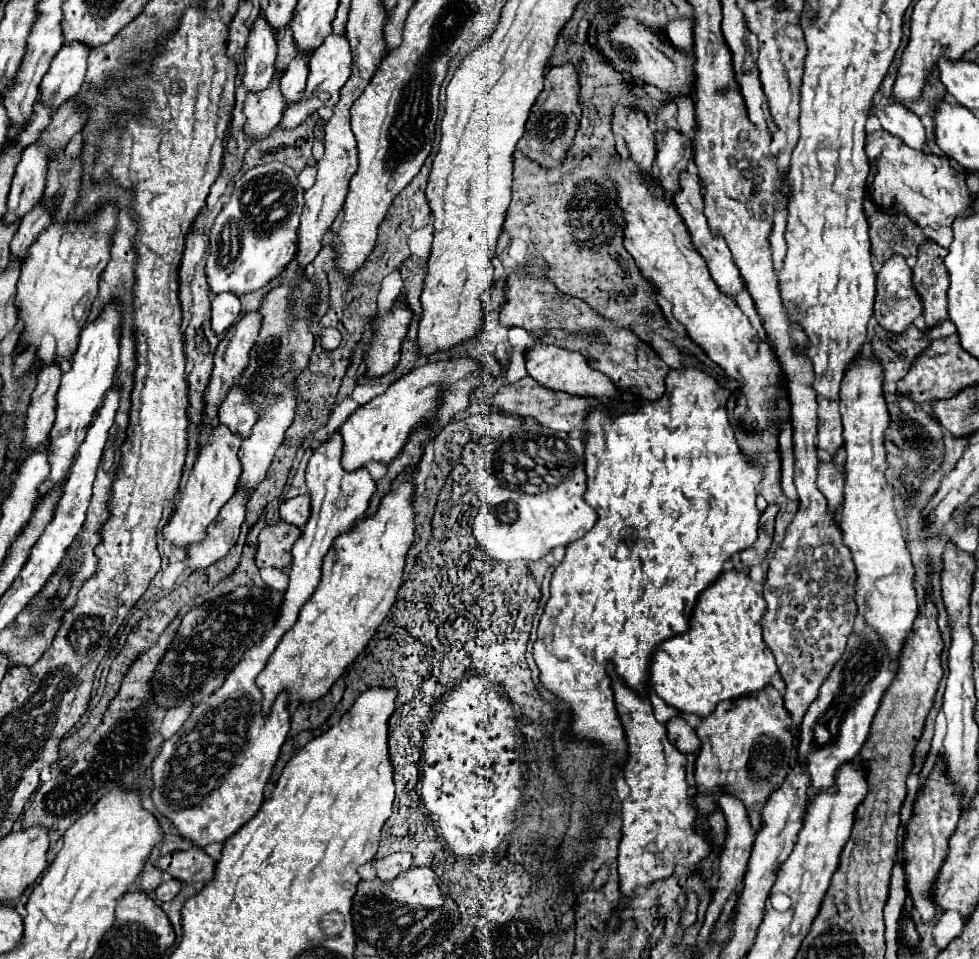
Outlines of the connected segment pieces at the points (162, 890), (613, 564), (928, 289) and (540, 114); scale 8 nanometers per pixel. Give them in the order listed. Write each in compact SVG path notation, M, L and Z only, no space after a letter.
M169 879L169 881L165 881L165 883L161 883L157 889L155 889L155 899L157 901L171 901L177 893L179 893L179 889L181 889L181 883L177 881L177 879Z
M681 367L681 369L669 369L667 377L665 377L665 393L661 399L649 401L649 399L641 399L641 397L631 397L629 403L635 405L635 411L625 411L625 413L613 413L615 409L615 401L607 401L601 399L599 405L587 409L587 425L585 429L585 473L587 473L587 491L585 491L585 501L599 513L599 519L595 523L595 527L583 535L583 539L573 541L571 545L567 545L567 555L563 559L563 563L555 569L553 579L551 579L551 597L545 605L545 611L541 615L539 621L539 629L537 629L537 641L535 641L535 663L541 671L541 681L547 689L551 689L559 699L563 699L565 703L571 705L573 711L573 725L571 725L571 737L575 739L593 739L595 743L599 743L605 751L607 751L607 759L605 759L605 777L613 775L613 767L619 759L625 759L627 755L627 743L623 739L621 733L621 721L615 709L615 701L613 701L613 689L611 689L611 677L607 675L605 667L609 661L615 663L615 671L623 677L623 681L635 689L637 693L645 695L645 687L647 687L647 667L651 661L651 653L657 649L657 645L669 637L675 637L679 633L685 633L689 627L689 617L691 617L691 609L699 597L699 593L703 589L707 589L711 585L711 581L715 581L715 577L719 577L719 573L723 571L723 563L737 555L737 551L749 547L755 543L757 539L757 525L759 525L759 517L761 511L755 505L757 499L757 485L763 479L763 469L755 467L745 453L741 451L741 447L737 445L735 433L733 433L733 425L727 417L727 401L731 397L731 389L723 387L721 383L715 381L715 377L707 375L705 371L697 369L697 367Z
M925 241L919 247L917 265L913 267L913 285L923 301L923 317L927 331L947 319L947 289L949 277L943 265L947 249L935 241Z
M571 63L551 67L545 75L545 89L541 91L541 95L537 97L537 101L529 113L529 119L525 125L525 135L517 143L517 149L543 167L559 165L565 159L567 149L573 145L579 117L581 117L579 79L577 79L575 67Z

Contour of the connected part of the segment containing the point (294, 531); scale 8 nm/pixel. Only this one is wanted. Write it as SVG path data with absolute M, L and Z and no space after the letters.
M285 521L267 525L267 529L263 529L263 533L259 533L255 565L259 569L291 567L291 547L299 537L301 537L301 529L297 525L289 525Z

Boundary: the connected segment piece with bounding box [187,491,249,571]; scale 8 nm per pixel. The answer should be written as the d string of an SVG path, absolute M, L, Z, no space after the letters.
M237 491L227 505L223 505L219 517L207 527L207 537L199 541L199 545L191 545L187 549L189 563L187 567L191 571L205 569L211 563L223 559L229 549L237 543L239 537L239 527L245 517L245 505L247 505L249 495L243 491Z

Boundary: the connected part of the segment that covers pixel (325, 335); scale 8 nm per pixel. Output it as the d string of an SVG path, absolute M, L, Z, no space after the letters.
M327 327L319 333L319 341L325 351L333 351L333 349L337 349L337 345L341 341L341 333L335 327Z

